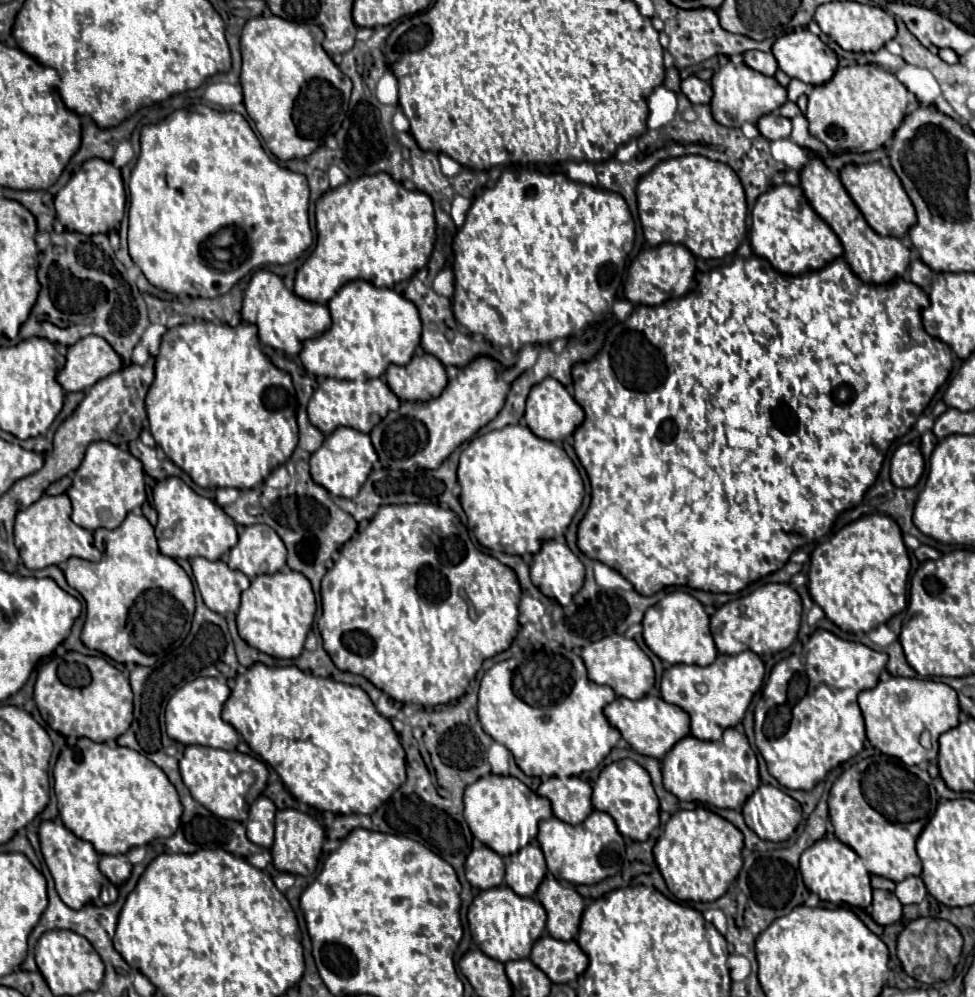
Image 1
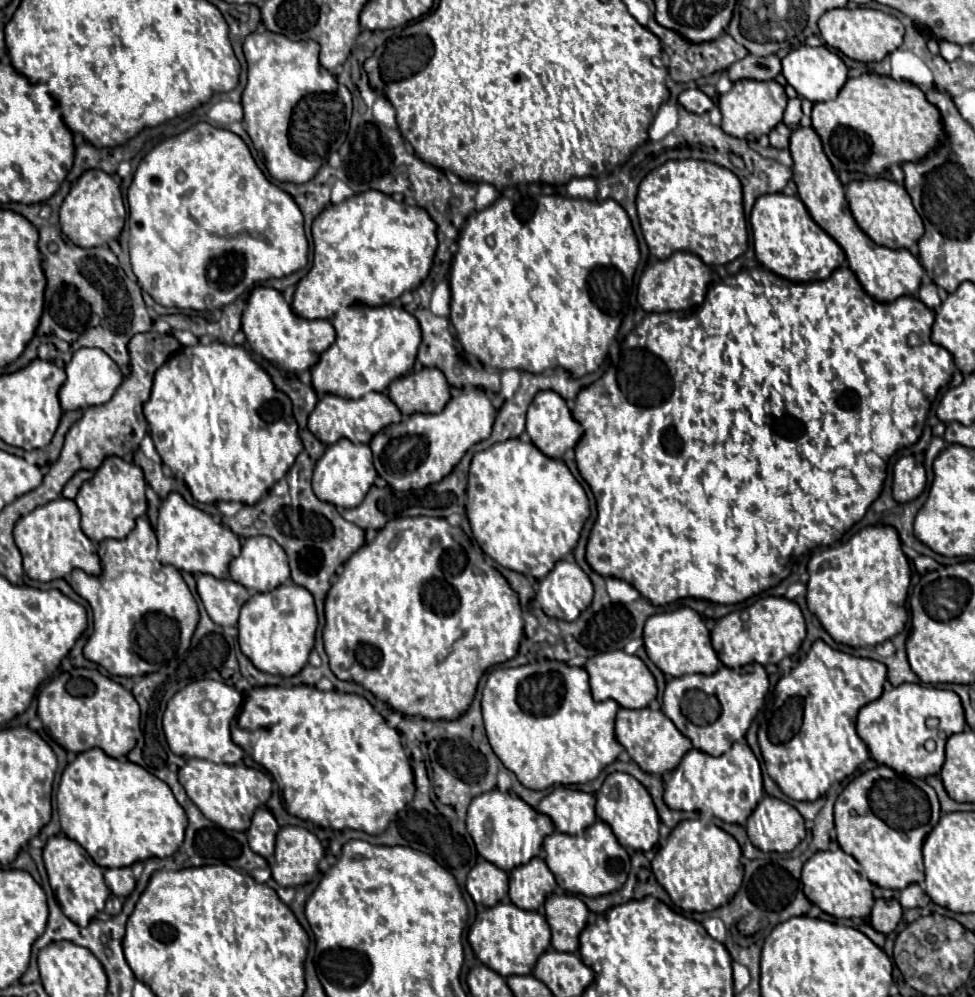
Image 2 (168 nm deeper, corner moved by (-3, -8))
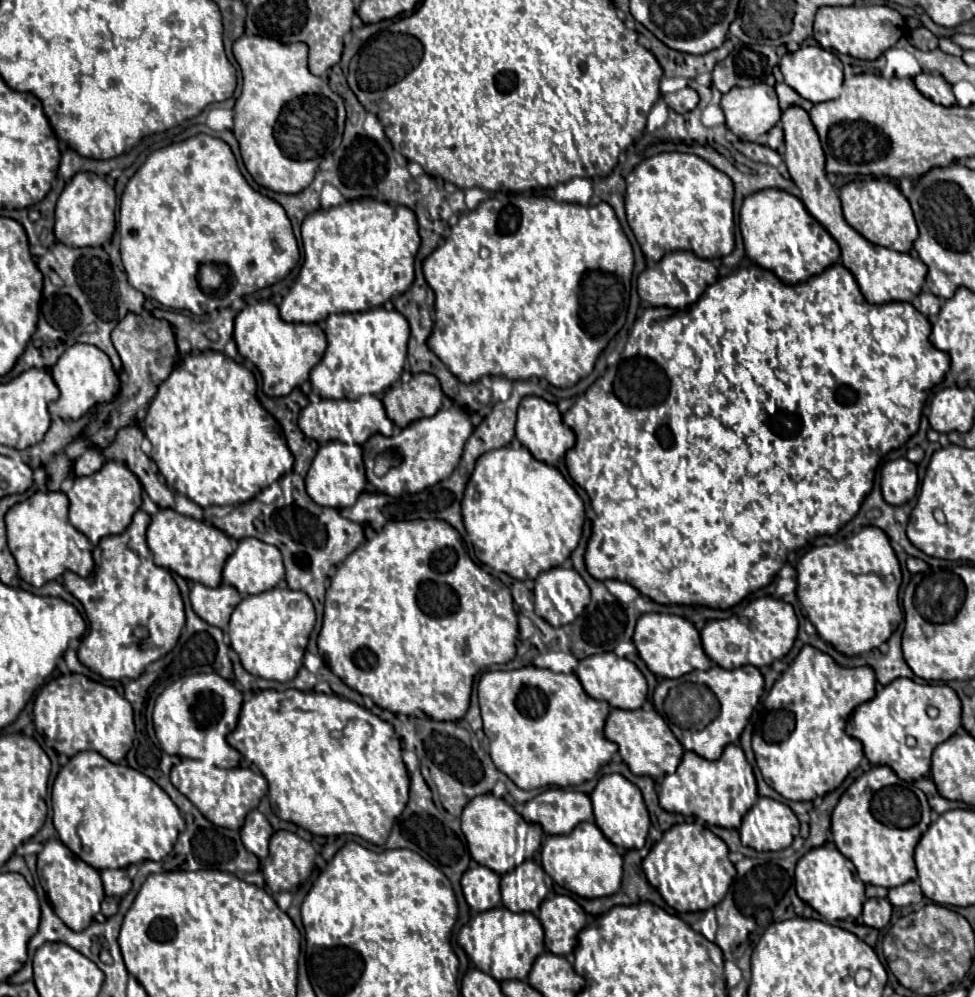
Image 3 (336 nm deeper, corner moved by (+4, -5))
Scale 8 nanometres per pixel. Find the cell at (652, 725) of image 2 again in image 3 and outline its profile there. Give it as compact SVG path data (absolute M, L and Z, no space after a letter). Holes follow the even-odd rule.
M612 709L606 719L604 733L610 741L614 741L620 747L620 755L622 755L624 763L636 775L648 775L652 779L660 779L668 773L674 773L676 765L680 763L680 757L684 753L684 747L680 745L680 741L668 729L666 721L656 711Z

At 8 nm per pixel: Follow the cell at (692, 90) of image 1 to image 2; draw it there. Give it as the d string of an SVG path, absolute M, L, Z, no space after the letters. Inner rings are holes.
M687 88L679 94L679 104L689 110L689 112L695 112L695 114L703 114L703 112L709 112L713 108L713 100L703 94L699 88Z

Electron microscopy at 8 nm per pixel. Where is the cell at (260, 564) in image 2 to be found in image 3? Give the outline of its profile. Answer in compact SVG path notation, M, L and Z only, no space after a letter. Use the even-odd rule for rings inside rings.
M246 537L238 543L236 551L228 557L224 571L222 571L222 577L226 583L234 585L240 591L240 595L256 595L256 593L268 591L284 579L282 555L274 545L268 545L256 537Z

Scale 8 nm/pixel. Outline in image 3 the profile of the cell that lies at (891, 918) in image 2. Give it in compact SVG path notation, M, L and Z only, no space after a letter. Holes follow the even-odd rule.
M868 899L864 903L864 925L874 927L874 929L884 929L890 923L892 915L892 905L888 899Z

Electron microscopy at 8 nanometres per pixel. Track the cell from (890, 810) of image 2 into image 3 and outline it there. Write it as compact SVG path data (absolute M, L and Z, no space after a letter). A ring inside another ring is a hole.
M874 766L842 793L838 805L834 807L834 845L854 863L858 877L864 883L890 889L914 881L918 877L914 847L932 823L932 810L928 805L927 796L912 783L900 781L887 766Z

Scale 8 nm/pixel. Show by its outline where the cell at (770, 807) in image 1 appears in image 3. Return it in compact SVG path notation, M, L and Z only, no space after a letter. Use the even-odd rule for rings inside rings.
M760 797L742 817L740 839L756 851L780 851L792 845L800 823L792 809L770 797Z

